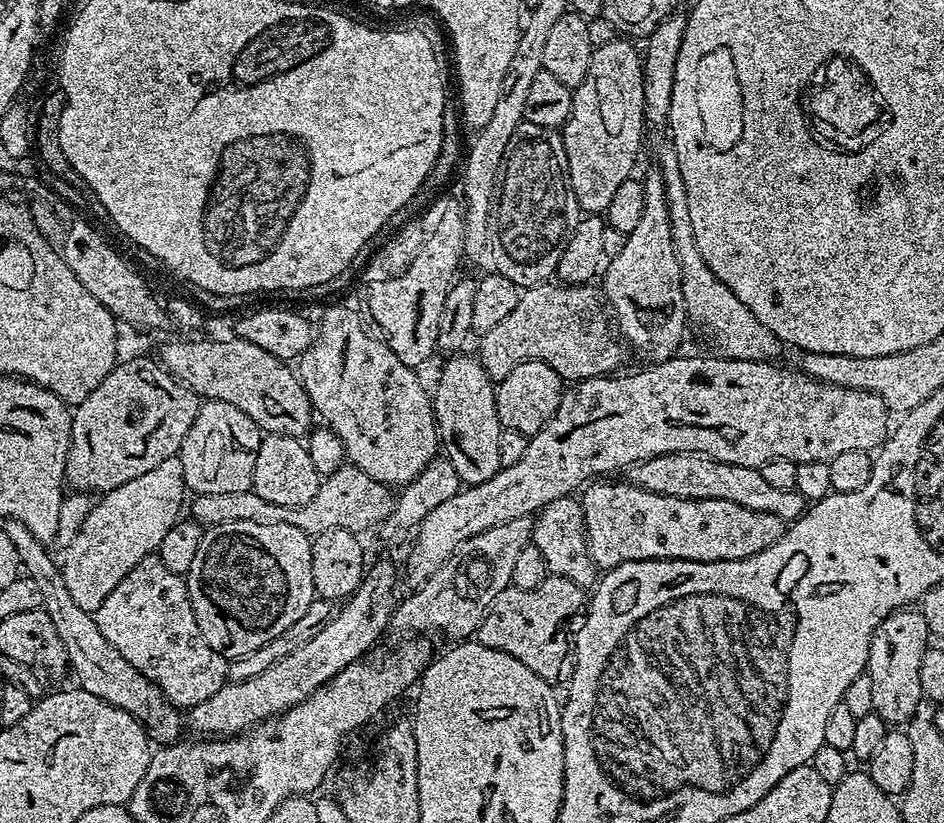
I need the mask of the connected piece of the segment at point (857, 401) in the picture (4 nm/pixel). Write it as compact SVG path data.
M677 354L671 360L649 363L644 366L648 368L642 369L641 372L632 372L629 376L620 376L621 374L595 376L589 380L575 381L571 386L565 387L562 398L558 402L558 410L554 410L550 422L546 422L546 426L542 426L542 430L538 430L530 437L526 446L526 454L522 454L522 458L518 462L514 462L514 466L501 468L499 472L494 474L494 478L481 484L469 484L461 487L460 492L454 494L454 498L446 498L446 502L434 506L434 510L430 510L430 514L426 514L426 518L421 522L419 528L415 529L416 541L413 542L412 549L408 552L408 565L402 568L403 575L404 572L408 575L408 580L412 586L422 585L445 564L450 558L450 554L454 554L454 550L458 550L458 546L462 546L462 542L466 542L466 538L474 538L474 534L482 534L482 530L490 530L490 526L502 526L502 522L514 522L514 518L539 513L541 508L554 502L554 498L573 495L577 491L576 487L579 489L581 486L587 485L597 474L612 474L608 472L616 472L619 468L620 471L627 469L629 464L637 464L663 452L700 452L703 456L712 456L715 460L722 462L730 462L747 468L759 468L760 465L770 462L770 458L790 458L795 464L801 464L802 462L818 462L819 460L829 461L838 454L846 454L846 450L862 450L863 452L876 450L890 435L890 423L888 424L890 409L884 405L878 394L870 394L862 390L843 388L833 384L823 384L820 380L810 379L799 370L791 372L788 368L779 368L779 363L776 362L729 360L716 354L713 356L684 355Z

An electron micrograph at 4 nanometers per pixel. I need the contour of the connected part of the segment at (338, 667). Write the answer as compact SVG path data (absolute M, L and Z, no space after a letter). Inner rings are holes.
M388 560L378 561L373 568L371 565L355 592L343 601L344 609L341 612L339 609L322 626L322 630L318 630L318 634L310 638L310 642L304 642L302 646L298 646L298 650L286 654L282 662L274 662L270 670L257 674L255 678L246 678L246 682L229 682L222 690L218 690L218 694L214 694L214 698L206 698L206 702L191 708L191 727L193 724L200 734L208 738L238 736L310 698L314 690L318 690L323 684L329 684L338 673L346 670L346 666L371 653L381 641L380 635L389 631L392 614L396 610L396 572L398 576L398 568Z

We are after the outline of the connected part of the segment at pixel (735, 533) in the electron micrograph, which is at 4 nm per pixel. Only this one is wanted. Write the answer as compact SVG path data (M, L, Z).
M600 478L589 483L582 495L590 558L600 570L635 560L750 558L766 550L766 546L774 546L786 527L778 514L746 510L746 506L738 506L738 502L674 498L654 494L637 484L611 484L608 480L611 479Z

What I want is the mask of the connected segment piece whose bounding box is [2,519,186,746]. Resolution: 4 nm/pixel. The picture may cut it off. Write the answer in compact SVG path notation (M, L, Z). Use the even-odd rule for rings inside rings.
M5 519L2 530L9 535L10 542L14 542L14 550L18 550L18 558L23 571L39 586L44 599L43 612L54 622L54 628L58 630L58 636L62 646L68 655L68 668L76 675L75 683L86 689L94 698L102 698L102 702L110 702L110 706L118 706L118 710L126 710L140 723L148 733L149 741L156 746L167 746L177 743L181 739L180 731L186 728L186 720L182 717L181 709L177 708L164 697L162 690L150 678L146 678L110 642L106 642L102 630L98 630L98 622L95 615L82 606L77 606L74 598L70 598L70 590L66 590L64 574L59 563L52 561L49 545L43 544L22 522Z

